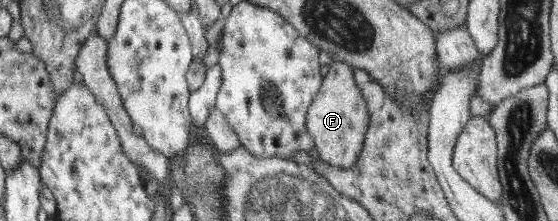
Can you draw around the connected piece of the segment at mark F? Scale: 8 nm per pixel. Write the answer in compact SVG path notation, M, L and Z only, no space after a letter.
M333 62L324 75L321 89L309 107L305 127L313 136L319 157L327 164L347 169L353 167L365 141L369 126L367 102L356 84L354 68L345 62Z

